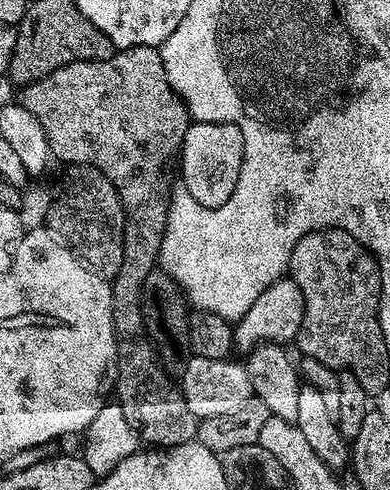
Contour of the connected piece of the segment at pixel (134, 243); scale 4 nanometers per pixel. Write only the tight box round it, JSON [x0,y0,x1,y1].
[22,46,198,448]

